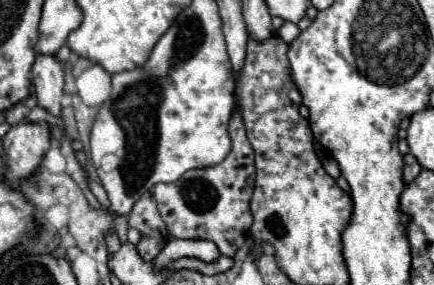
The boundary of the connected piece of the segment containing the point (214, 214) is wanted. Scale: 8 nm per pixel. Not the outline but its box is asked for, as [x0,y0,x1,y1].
[152,113,254,257]

